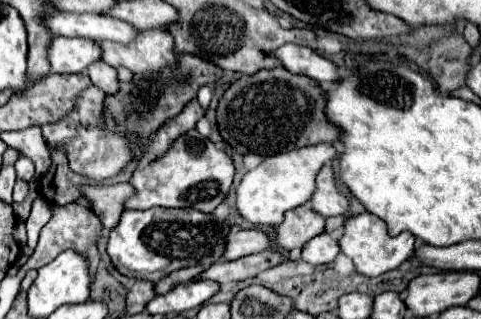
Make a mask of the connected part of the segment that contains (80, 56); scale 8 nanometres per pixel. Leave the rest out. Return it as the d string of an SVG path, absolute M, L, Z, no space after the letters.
M55 37L49 45L49 63L53 73L85 73L85 69L101 59L101 47L89 39Z

